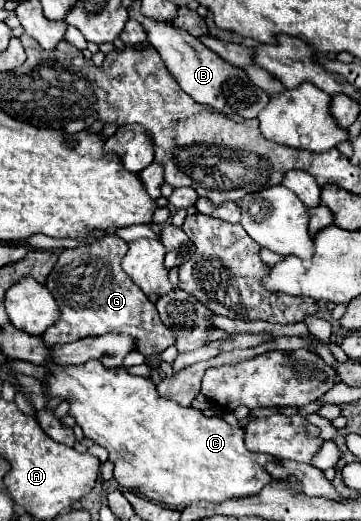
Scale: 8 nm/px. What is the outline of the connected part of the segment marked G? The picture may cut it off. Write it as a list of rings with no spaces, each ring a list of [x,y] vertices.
[[[110,233],[102,239],[94,239],[88,245],[66,249],[60,253],[58,263],[54,265],[46,281],[48,291],[62,311],[60,321],[46,329],[46,333],[42,335],[48,347],[92,335],[104,335],[110,331],[124,331],[134,335],[138,351],[144,357],[150,357],[150,353],[162,353],[164,349],[174,345],[170,339],[170,331],[164,329],[156,307],[152,307],[152,301],[120,267],[126,249],[128,243]]]

